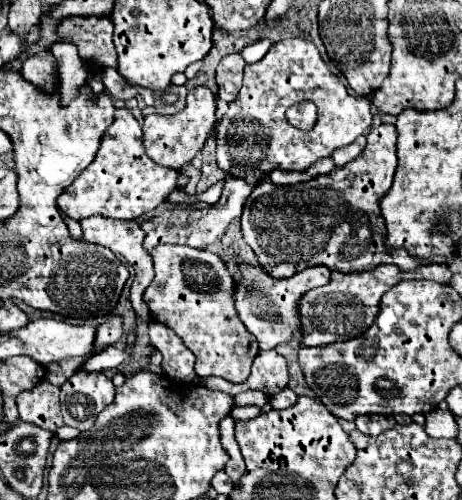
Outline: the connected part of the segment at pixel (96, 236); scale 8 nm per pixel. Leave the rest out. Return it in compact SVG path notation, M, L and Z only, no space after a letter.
M102 215L88 217L88 219L80 221L80 225L82 225L82 231L84 231L84 241L96 243L96 245L102 245L102 247L108 247L116 255L122 255L126 259L126 263L134 269L134 283L130 287L130 301L132 301L132 307L134 307L138 319L142 319L144 323L148 323L150 321L150 309L148 309L148 305L144 301L144 291L146 291L146 287L154 279L154 273L152 273L154 269L152 269L152 257L142 249L144 231L140 229L140 225L136 221L108 219L108 217L102 217Z

